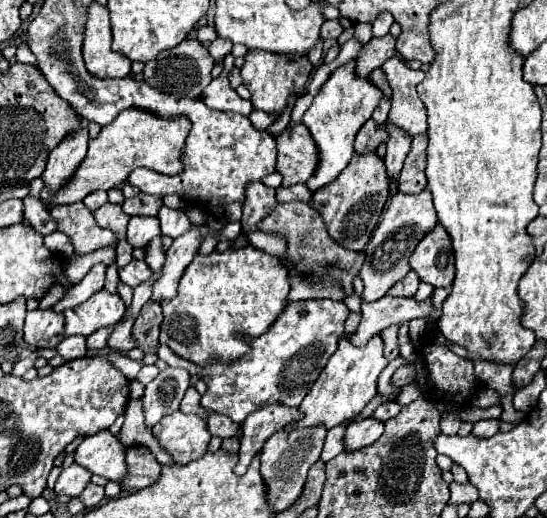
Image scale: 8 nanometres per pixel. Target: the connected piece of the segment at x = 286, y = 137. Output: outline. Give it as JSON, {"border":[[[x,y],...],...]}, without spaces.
{"border":[[[302,123],[288,127],[276,137],[276,147],[276,171],[282,175],[282,185],[290,187],[296,183],[306,183],[318,163],[318,151],[310,131]]]}

